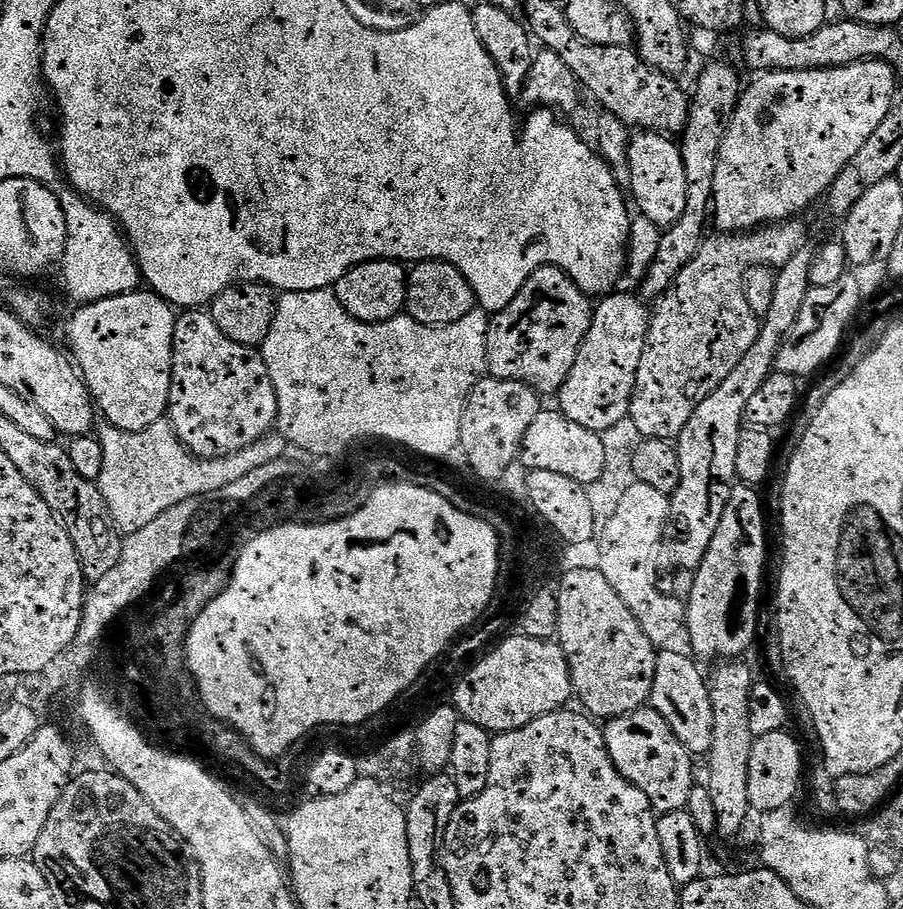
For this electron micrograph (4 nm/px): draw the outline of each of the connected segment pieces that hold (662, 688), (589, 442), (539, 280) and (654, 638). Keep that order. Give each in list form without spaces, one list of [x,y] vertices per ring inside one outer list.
[[[672,650],[661,651],[657,658],[650,707],[658,714],[662,714],[662,718],[666,718],[670,730],[674,730],[678,742],[682,742],[687,752],[691,752],[696,758],[707,757],[714,737],[714,710],[711,708],[710,684],[704,681],[704,676],[700,673],[701,665],[687,651],[668,651]]]
[[[540,411],[531,423],[530,430],[526,431],[526,438],[522,438],[519,463],[525,464],[528,472],[551,470],[554,474],[574,478],[574,482],[585,486],[603,481],[607,470],[601,433],[586,430],[586,426],[578,426],[578,422],[570,422],[570,418],[566,418],[561,411]]]
[[[540,267],[510,304],[489,319],[487,373],[500,380],[522,381],[544,396],[557,393],[585,340],[593,307],[591,297],[564,271]]]
[[[632,482],[624,489],[612,517],[603,521],[598,532],[602,577],[610,582],[622,602],[642,626],[643,633],[656,646],[668,646],[676,635],[686,628],[686,604],[677,599],[665,599],[657,585],[655,570],[661,566],[658,560],[658,544],[664,538],[664,528],[670,511],[670,496],[639,482]]]

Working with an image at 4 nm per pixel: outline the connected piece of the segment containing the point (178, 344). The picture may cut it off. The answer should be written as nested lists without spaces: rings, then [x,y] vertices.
[[[184,310],[177,315],[174,326],[174,342],[172,343],[172,381],[170,382],[170,394],[168,395],[168,411],[166,419],[176,431],[176,437],[184,443],[188,451],[202,459],[214,459],[219,456],[229,456],[254,442],[261,440],[263,436],[269,435],[273,431],[276,415],[278,414],[278,398],[274,390],[274,382],[270,382],[270,370],[266,370],[263,351],[256,348],[247,348],[222,334],[218,326],[212,321],[211,315],[204,310]]]

